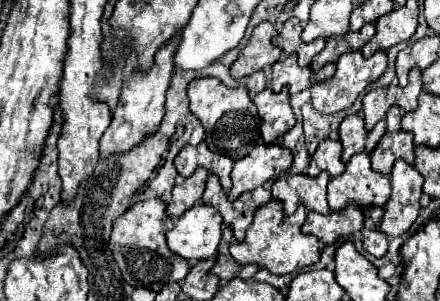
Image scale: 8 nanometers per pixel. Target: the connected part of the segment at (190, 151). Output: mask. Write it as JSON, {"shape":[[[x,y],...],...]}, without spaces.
{"shape":[[[184,146],[182,150],[180,150],[180,154],[176,156],[176,160],[174,160],[174,164],[176,164],[176,170],[182,174],[182,176],[192,176],[194,174],[194,170],[198,168],[198,148],[196,146]]]}

